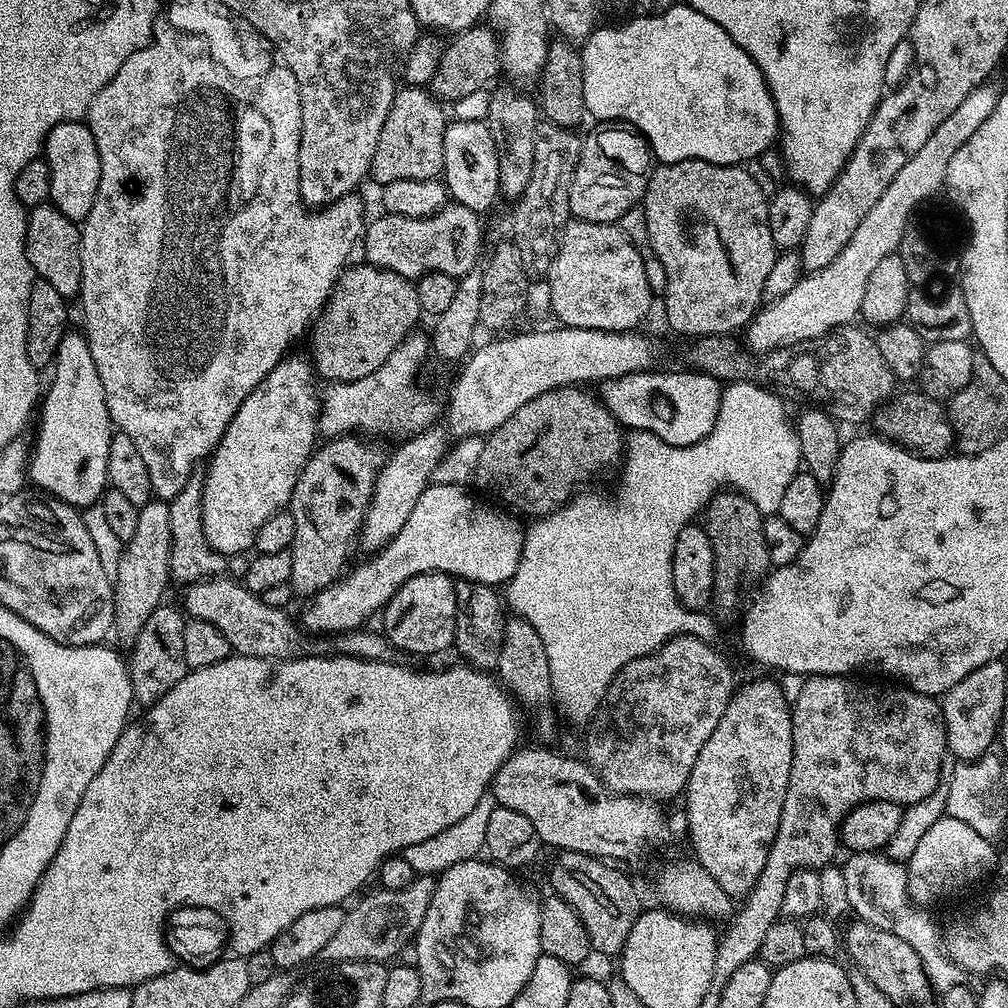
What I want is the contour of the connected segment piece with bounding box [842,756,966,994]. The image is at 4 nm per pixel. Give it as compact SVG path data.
M946 756L942 762L938 786L934 791L926 798L905 807L901 813L899 828L888 844L886 854L881 854L879 851L853 852L847 857L849 860L843 861L842 864L846 874L846 898L850 898L852 912L867 924L878 926L878 930L886 930L890 934L898 934L902 942L907 942L914 950L914 954L918 954L928 975L928 983L940 994L950 990L950 986L965 983L966 976L944 949L941 929L936 929L935 922L924 913L927 911L910 898L908 870L904 864L913 856L915 847L921 842L926 831L946 814L955 763L953 757Z

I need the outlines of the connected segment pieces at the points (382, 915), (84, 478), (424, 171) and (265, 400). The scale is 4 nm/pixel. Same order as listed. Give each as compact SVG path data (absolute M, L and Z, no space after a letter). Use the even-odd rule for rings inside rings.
M417 875L416 880L402 890L376 890L373 896L366 897L361 904L353 903L353 908L349 907L345 911L341 928L330 941L334 952L330 958L334 958L334 966L363 960L388 962L396 958L391 956L398 955L407 944L409 947L419 934L435 888L436 880L431 875Z
M69 330L64 333L56 351L55 368L56 373L49 384L47 381L46 391L38 408L40 425L36 428L36 444L34 440L30 448L27 479L31 483L33 480L40 487L37 489L41 493L71 504L77 510L83 510L97 503L109 487L108 459L114 425L106 406L106 390L102 390L102 378L98 378L98 366L94 366L94 358L90 358L88 337L83 331Z
M404 86L399 89L390 106L390 114L386 114L386 122L382 122L382 134L378 134L378 147L374 149L372 159L371 179L377 180L377 185L383 186L390 182L402 182L402 178L415 180L434 180L443 173L442 142L444 141L445 105L432 95L424 86Z
M307 355L285 356L238 406L238 414L207 461L202 524L210 546L224 556L247 553L255 545L262 522L289 507L294 486L318 447L322 400L312 385L315 380L318 376Z

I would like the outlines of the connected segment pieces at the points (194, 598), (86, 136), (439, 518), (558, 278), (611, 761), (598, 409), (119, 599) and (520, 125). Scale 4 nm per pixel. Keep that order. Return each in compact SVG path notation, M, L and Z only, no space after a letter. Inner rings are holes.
M222 575L211 580L199 580L196 584L187 585L183 592L183 611L193 620L218 626L218 630L226 634L226 642L230 642L235 655L267 660L291 660L306 651L315 655L325 655L329 651L329 641L324 638L315 639L317 641L306 648L307 637L297 621L295 624L283 608L266 606L264 600L257 593L245 588L239 579Z
M67 120L44 140L42 158L50 166L50 202L66 218L82 222L90 214L94 206L94 198L98 194L100 181L100 159L98 146L94 142L94 134L88 129L87 123L78 120Z
M429 483L422 490L422 498L414 502L414 511L410 518L406 518L406 526L394 534L394 538L385 548L379 549L368 558L364 566L358 567L348 578L341 577L335 584L323 588L317 596L311 597L304 608L304 622L302 628L305 633L318 632L321 637L328 638L333 634L352 632L363 629L372 615L387 608L394 594L410 578L427 572L444 572L453 578L469 580L479 584L493 586L507 585L512 575L518 570L518 562L522 558L524 549L525 525L515 520L517 517L511 511L491 508L480 500L475 500L468 493L467 487L458 484Z
M569 219L546 280L552 312L566 328L631 332L641 327L639 324L647 318L654 300L650 282L646 282L642 254L626 238L619 223Z
M675 636L673 640L662 645L657 652L651 652L642 658L634 658L634 662L626 662L626 666L622 666L622 670L618 670L618 674L610 682L606 694L601 698L596 713L592 715L586 725L586 733L588 732L587 763L592 765L592 769L600 777L600 781L609 790L621 796L643 796L649 800L665 802L664 800L678 795L679 792L681 795L687 789L690 770L694 770L694 762L698 762L698 753L702 751L702 746L706 746L706 738L710 738L710 734L714 734L714 726L718 726L718 722L722 722L722 714L726 714L726 706L734 691L732 668L712 647L713 645L709 641L699 640L697 636Z
M584 386L551 388L546 394L538 394L538 398L526 402L526 406L514 410L514 414L506 418L502 426L489 432L484 440L482 458L478 458L474 473L474 484L493 492L501 500L501 505L532 516L528 518L551 516L557 512L572 499L572 484L582 483L588 472L600 472L607 464L615 460L617 463L623 457L626 447L625 429L600 401L599 395L595 391L588 391L592 390Z
M154 498L139 509L138 527L134 530L134 538L130 538L124 545L112 589L112 601L116 607L114 628L117 633L120 631L125 642L135 640L146 618L150 618L150 614L154 614L154 610L160 607L165 599L164 591L170 585L172 534L168 505L165 501Z
M516 88L495 89L491 93L487 125L494 134L494 146L498 150L498 182L500 196L515 202L530 186L530 174L534 174L534 134L538 123L538 104Z

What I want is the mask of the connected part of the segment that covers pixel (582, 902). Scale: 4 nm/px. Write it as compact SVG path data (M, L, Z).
M561 851L560 856L552 864L553 893L558 894L568 905L576 911L582 926L586 926L588 943L593 953L601 952L604 956L619 957L620 951L626 946L626 938L630 938L630 930L634 930L634 922L640 917L642 905L632 880L624 872L619 872L619 867L605 862L599 856L587 856L581 852Z

